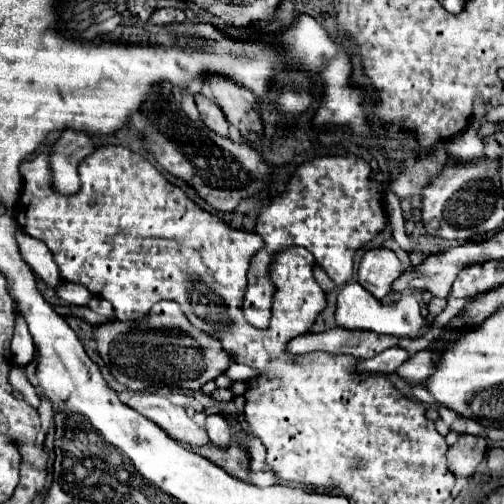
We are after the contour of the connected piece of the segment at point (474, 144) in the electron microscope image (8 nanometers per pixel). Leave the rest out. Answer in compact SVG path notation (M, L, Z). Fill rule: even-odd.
M469 124L467 136L463 136L463 132L459 132L451 140L447 140L449 162L453 162L453 160L463 160L463 162L479 160L481 156L485 156L483 146L485 146L485 142L479 138L479 132L475 130L473 124Z

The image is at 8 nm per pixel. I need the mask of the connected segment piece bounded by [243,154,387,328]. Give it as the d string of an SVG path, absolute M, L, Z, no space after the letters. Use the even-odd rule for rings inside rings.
M353 154L320 156L309 164L303 164L289 180L289 192L279 200L273 200L273 204L263 208L259 214L255 232L261 234L267 246L253 257L248 270L248 288L243 302L247 322L257 328L269 324L275 286L267 278L267 266L269 258L277 250L303 246L315 256L315 262L335 284L347 284L353 276L355 250L383 230L385 220L383 190L375 186L371 168L363 159Z

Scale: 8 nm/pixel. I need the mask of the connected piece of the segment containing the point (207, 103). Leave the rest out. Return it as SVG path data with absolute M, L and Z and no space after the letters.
M195 94L195 104L199 108L199 114L201 114L201 122L213 130L217 136L223 136L223 138L229 138L229 124L227 124L227 118L225 114L221 112L221 108L211 102L205 94Z

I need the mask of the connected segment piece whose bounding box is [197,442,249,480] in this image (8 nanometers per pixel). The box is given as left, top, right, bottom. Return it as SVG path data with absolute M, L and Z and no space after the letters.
M211 442L205 444L205 448L197 448L197 452L205 458L209 458L211 462L223 466L223 470L227 470L229 474L233 474L235 478L241 478L241 480L247 480L247 464L249 464L249 458L247 454L237 448L237 446L229 446L227 450L219 450L215 448Z

